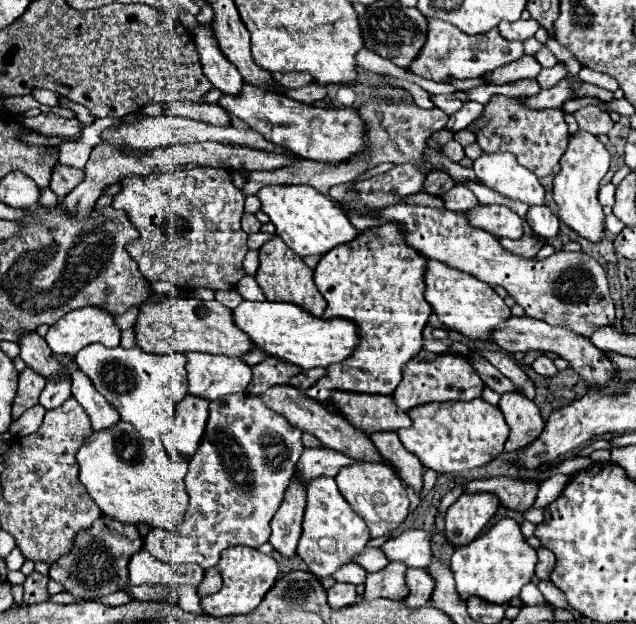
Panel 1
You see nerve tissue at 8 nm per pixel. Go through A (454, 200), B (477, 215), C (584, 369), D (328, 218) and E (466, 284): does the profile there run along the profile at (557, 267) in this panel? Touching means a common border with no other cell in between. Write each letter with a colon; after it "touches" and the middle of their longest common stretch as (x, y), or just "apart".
A: touches (454, 210)
B: touches (480, 227)
C: touches (557, 326)
D: touches (349, 220)
E: touches (461, 271)

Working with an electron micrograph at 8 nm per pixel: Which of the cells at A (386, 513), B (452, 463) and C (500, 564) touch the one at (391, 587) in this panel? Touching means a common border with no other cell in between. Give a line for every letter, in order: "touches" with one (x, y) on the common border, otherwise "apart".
A: apart
B: apart
C: apart

